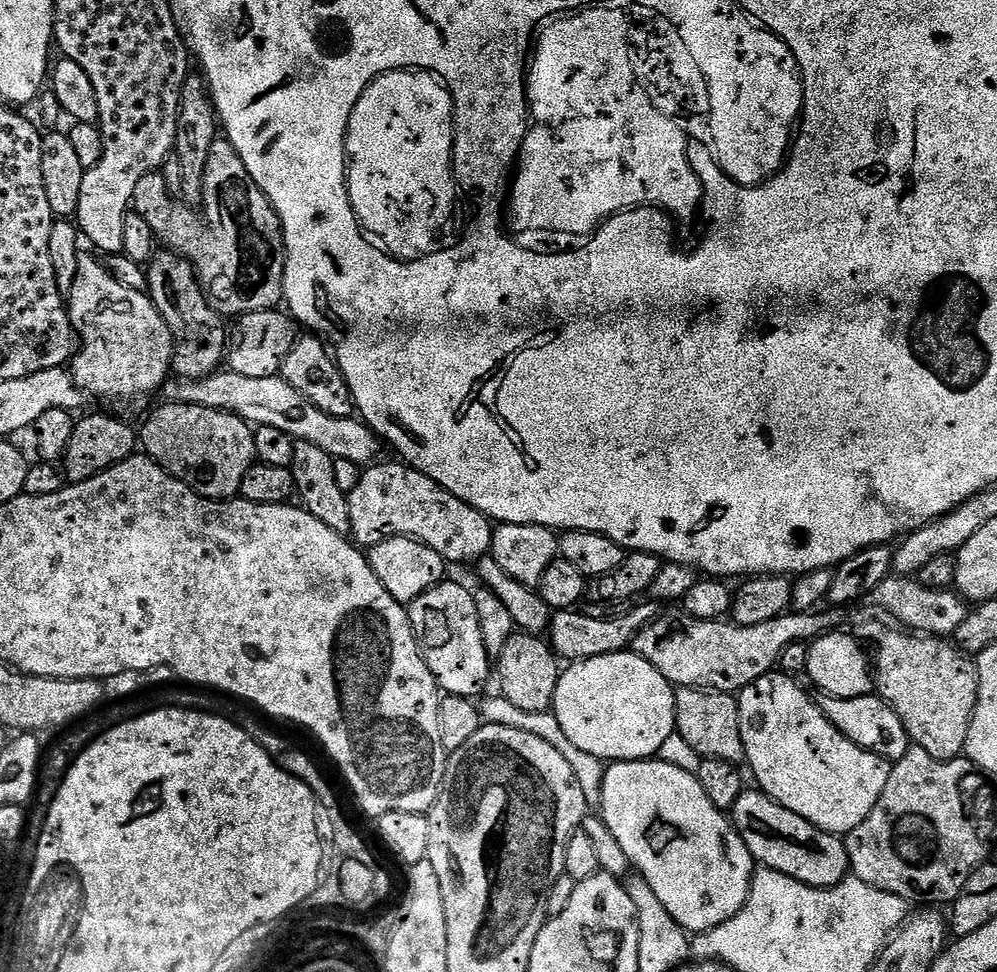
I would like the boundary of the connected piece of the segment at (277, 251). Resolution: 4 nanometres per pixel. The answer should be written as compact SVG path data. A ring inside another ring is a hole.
M217 138L210 146L204 180L204 222L198 212L184 202L171 196L160 172L144 175L134 192L133 211L150 223L159 243L169 251L189 259L197 269L201 288L208 302L224 318L239 318L248 312L266 312L275 309L284 299L284 227L280 225L274 206L266 194L250 178L238 150L226 138Z

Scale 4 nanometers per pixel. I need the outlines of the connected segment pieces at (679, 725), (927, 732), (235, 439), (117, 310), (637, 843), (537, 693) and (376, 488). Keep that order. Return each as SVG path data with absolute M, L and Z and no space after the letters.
M676 688L676 732L702 758L713 756L739 765L744 760L744 743L740 725L740 701L735 695L709 689Z
M872 620L865 626L864 632L876 643L880 653L874 656L874 688L880 699L892 707L894 714L902 718L906 726L909 741L915 747L926 750L939 760L955 760L966 746L972 715L978 698L978 674L973 657L960 651L951 639L938 636L922 636L907 630L891 632L884 624Z
M164 402L161 405L161 408L156 408L149 414L144 429L139 429L138 440L143 451L157 464L162 465L171 476L176 476L182 483L189 484L199 496L206 496L209 500L230 500L239 497L242 478L246 478L252 465L257 463L254 450L256 433L253 425L238 418L233 412L223 412L206 406L175 402Z
M81 254L78 258L78 278L74 278L74 286L66 300L72 330L78 337L78 351L70 364L76 385L89 397L101 396L104 400L132 400L135 396L159 393L169 379L172 359L176 356L176 341L172 339L170 326L166 326L151 296L122 286L122 282L110 275L107 267L95 260L95 255L92 256Z
M658 758L617 760L609 763L604 769L604 784L601 788L598 808L599 811L604 811L602 819L605 826L610 830L610 834L614 834L614 838L618 838L618 846L622 846L622 850L626 850L629 865L635 871L636 868L640 871L637 873L650 886L650 890L654 890L654 898L658 898L658 902L662 902L662 906L666 906L666 910L670 910L670 918L674 918L674 922L681 924L685 932L689 934L709 932L718 926L722 926L722 922L734 918L734 914L738 914L738 910L742 910L742 906L752 889L752 877L754 875L752 855L746 846L746 842L740 836L740 833L736 831L731 819L725 813L720 812L718 806L714 806L714 802L710 802L710 798L706 798L706 790L702 790L700 779L689 772L688 769L670 766Z
M513 631L506 650L498 658L498 676L502 695L519 710L547 712L558 700L562 688L562 664L547 639L531 636L529 632Z
M376 462L365 467L361 471L358 486L354 486L354 490L348 493L350 524L352 526L350 534L357 545L369 549L386 538L409 536L428 544L430 550L438 550L438 554L442 554L442 558L449 565L468 563L471 565L491 553L494 524L484 513L479 512L474 506L462 502L462 498L450 494L442 485L434 482L416 468L403 462L395 462L396 464L380 463Z

